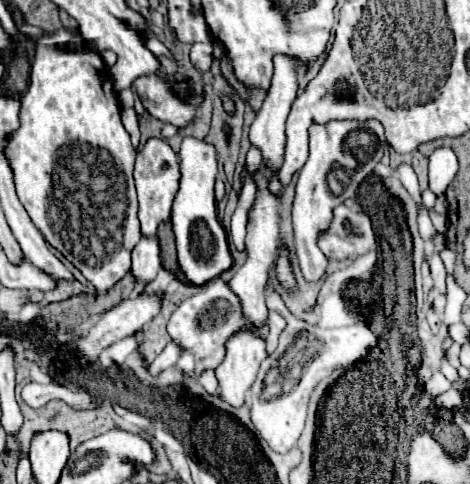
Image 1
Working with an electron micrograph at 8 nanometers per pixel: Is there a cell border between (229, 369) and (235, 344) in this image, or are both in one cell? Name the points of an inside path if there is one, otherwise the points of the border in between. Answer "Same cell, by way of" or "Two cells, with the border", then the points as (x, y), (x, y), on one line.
Same cell, by way of (228, 368)

